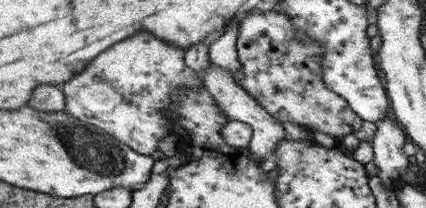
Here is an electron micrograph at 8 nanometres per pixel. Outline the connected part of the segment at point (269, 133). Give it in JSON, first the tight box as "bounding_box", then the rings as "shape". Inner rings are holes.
{"bounding_box":[201,64,287,160],"shape":[[[210,64],[209,68],[203,71],[204,73],[201,75],[202,83],[215,98],[216,104],[222,109],[228,121],[240,121],[253,128],[252,138],[250,139],[250,144],[247,149],[251,151],[255,157],[260,157],[260,159],[263,160],[271,160],[275,155],[280,141],[287,137],[283,125],[272,115],[269,115],[269,113],[263,109],[263,106],[257,103],[256,99],[251,97],[240,83],[236,82],[234,74],[231,73],[231,71],[213,64]]]}

